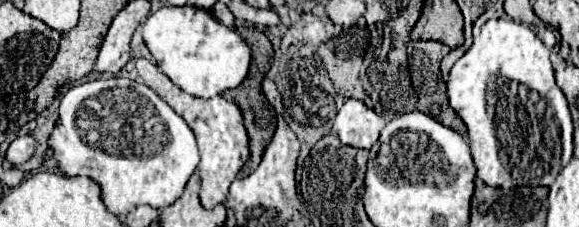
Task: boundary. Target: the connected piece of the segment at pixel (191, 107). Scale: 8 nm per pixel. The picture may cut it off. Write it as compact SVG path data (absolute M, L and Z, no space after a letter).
M144 58L136 60L136 68L138 68L138 74L144 80L144 84L148 88L156 90L156 94L160 94L160 98L164 98L164 102L168 102L172 106L172 110L186 120L186 124L192 128L192 132L198 140L198 148L200 148L198 174L202 178L202 190L200 190L202 206L210 210L210 208L226 202L228 188L244 164L240 150L248 150L248 134L246 134L246 128L242 122L240 108L222 96L204 100L204 98L196 98L196 96L182 92L176 84L172 84L172 80L166 74L162 74L158 70L158 66L154 66L152 62L148 62Z

